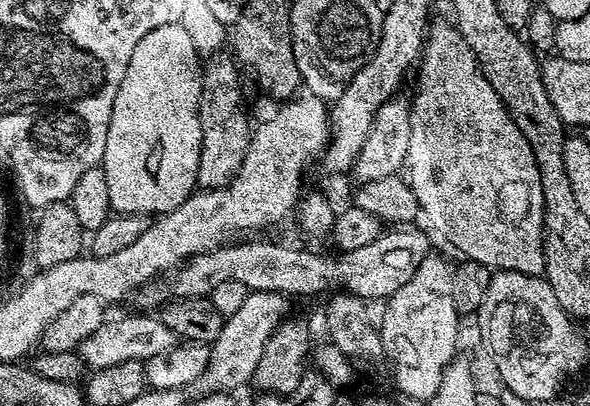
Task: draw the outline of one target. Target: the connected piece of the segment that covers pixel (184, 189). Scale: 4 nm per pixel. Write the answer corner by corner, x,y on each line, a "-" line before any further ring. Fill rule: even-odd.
177,22
160,25
160,29
152,29
152,33
140,37
140,45
132,49
132,57
126,60
126,72
122,74
118,92
114,97
100,164
106,178
111,212
161,217
194,194
200,157
199,82
200,56

